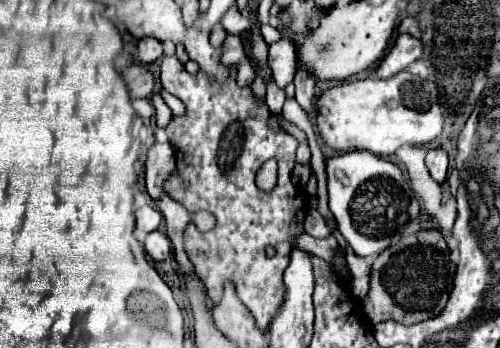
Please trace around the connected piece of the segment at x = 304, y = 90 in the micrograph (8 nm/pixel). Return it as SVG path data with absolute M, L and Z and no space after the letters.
M298 61L294 83L296 83L296 101L310 115L314 111L314 83L316 83L316 79L306 71L306 67L302 67L300 61Z

